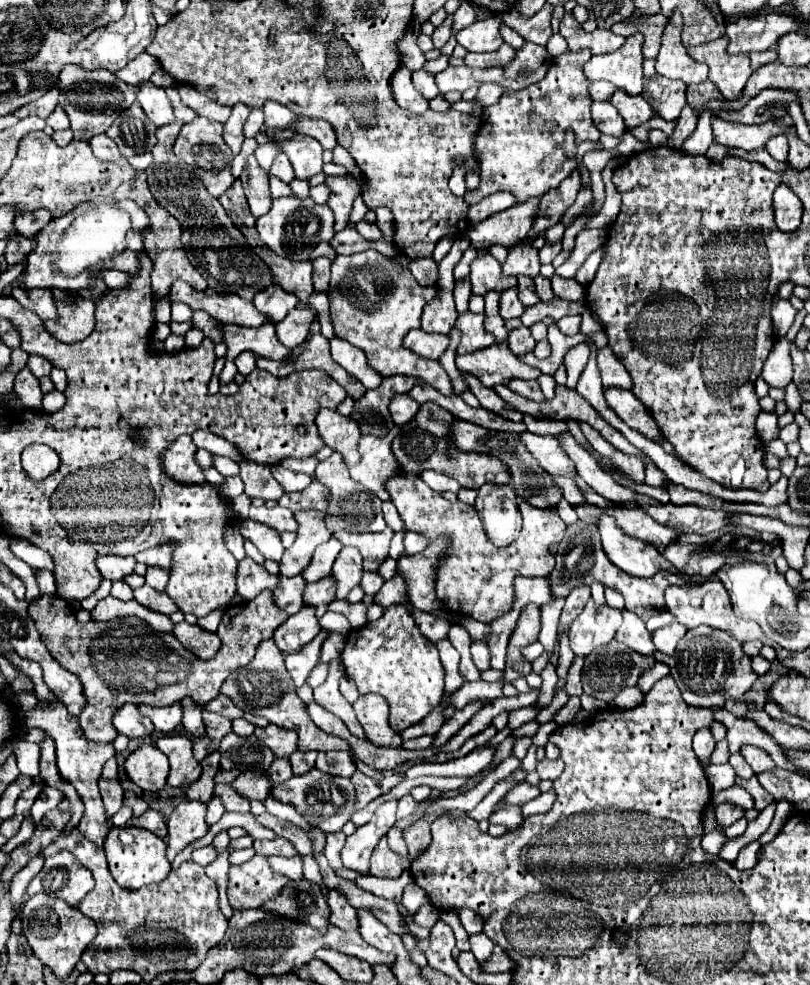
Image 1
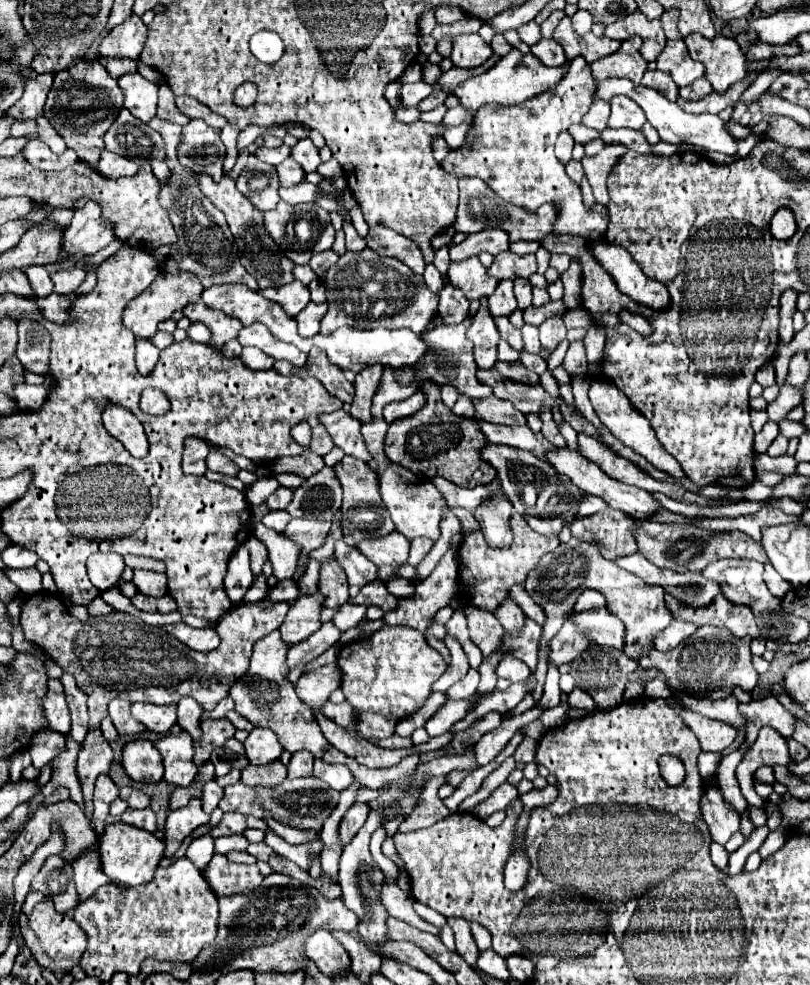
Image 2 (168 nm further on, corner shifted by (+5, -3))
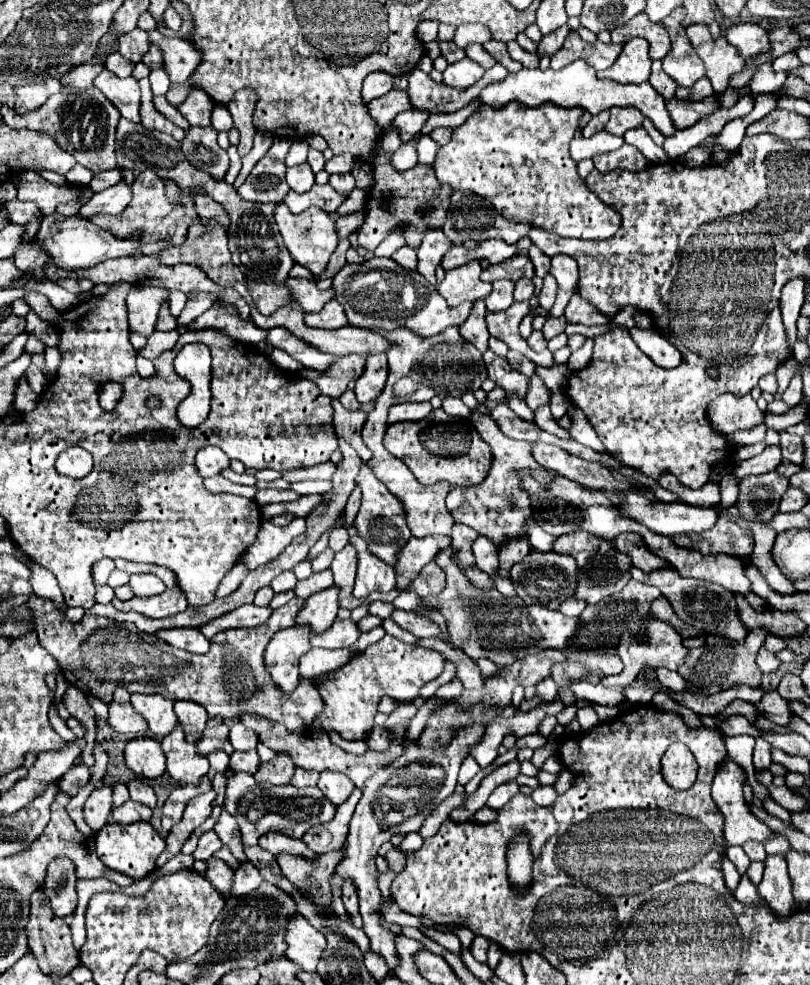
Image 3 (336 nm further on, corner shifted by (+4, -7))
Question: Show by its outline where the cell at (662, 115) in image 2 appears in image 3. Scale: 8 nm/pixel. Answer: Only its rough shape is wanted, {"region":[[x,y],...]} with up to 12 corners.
{"region":[[583,61],[521,69],[481,91],[501,107],[547,101],[591,115],[637,107],[665,135],[675,127],[649,83],[597,79]]}

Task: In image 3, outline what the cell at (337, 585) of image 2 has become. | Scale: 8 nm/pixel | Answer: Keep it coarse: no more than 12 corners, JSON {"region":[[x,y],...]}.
{"region":[[357,549],[335,553],[331,571],[341,597],[349,597],[357,573]]}

